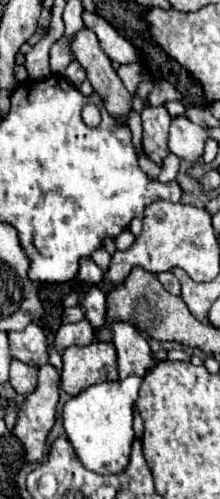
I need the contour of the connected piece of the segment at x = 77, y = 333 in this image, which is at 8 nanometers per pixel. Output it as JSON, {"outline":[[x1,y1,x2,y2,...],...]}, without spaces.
{"outline":[[84,318,84,320,74,322,74,324,62,324,58,328,58,332,56,332,54,348,62,356,62,352,68,346,74,346,74,344,90,344,90,342,94,342,94,330,92,330,92,324]]}

